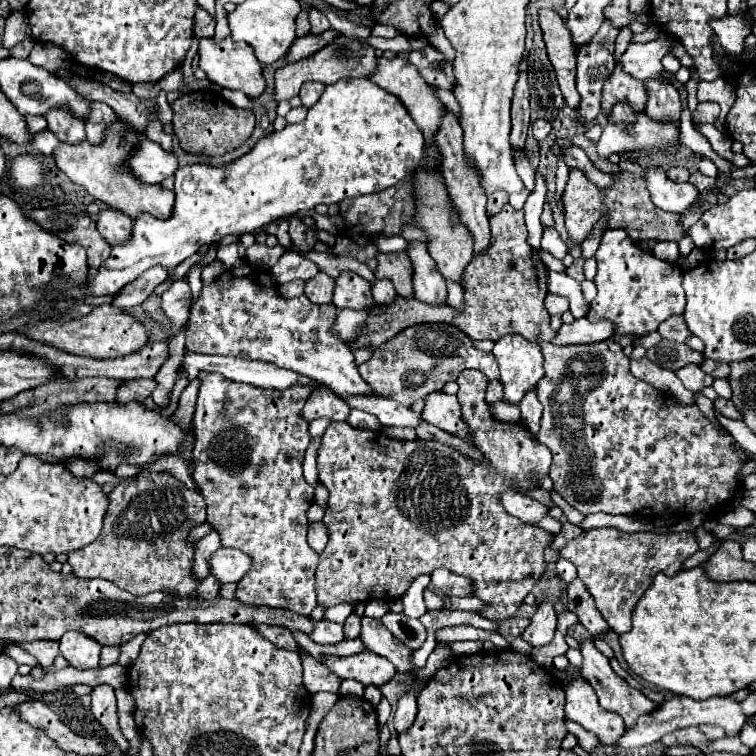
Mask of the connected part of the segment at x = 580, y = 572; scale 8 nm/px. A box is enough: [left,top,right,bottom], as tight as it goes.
[561,526,699,634]

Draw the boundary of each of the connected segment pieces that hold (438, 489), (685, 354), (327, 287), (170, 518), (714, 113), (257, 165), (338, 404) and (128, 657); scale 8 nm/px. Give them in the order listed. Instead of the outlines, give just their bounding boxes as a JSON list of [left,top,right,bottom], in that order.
[[315,370,553,620],[647,340,705,372],[305,272,335,304],[67,472,205,598],[693,102,719,124],[85,78,425,294],[303,386,351,422],[119,633,148,668]]

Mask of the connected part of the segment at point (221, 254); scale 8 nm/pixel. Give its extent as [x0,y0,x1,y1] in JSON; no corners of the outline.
[217,244,241,268]

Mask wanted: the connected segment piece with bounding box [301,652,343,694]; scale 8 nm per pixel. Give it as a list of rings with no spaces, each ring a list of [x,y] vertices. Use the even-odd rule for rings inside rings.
[[[301,652],[301,662],[303,662],[303,672],[305,672],[305,688],[311,694],[315,694],[319,690],[339,694],[339,686],[343,682],[339,676],[331,674],[325,666],[321,666],[321,662],[317,662],[307,652]]]

